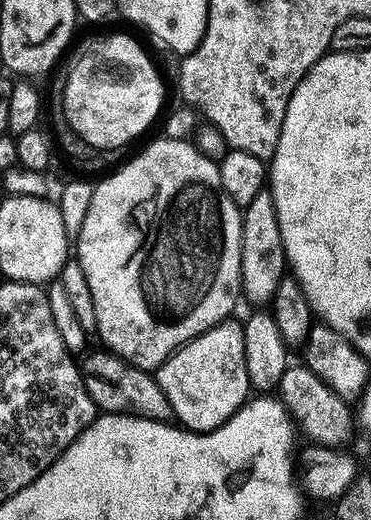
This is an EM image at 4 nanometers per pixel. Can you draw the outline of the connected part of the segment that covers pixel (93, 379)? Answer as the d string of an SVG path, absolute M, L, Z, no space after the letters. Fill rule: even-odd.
M106 348L98 349L87 359L82 359L81 373L85 388L100 411L158 422L171 422L175 418L165 392L161 392L158 382L148 371L129 364L124 358L118 358Z

